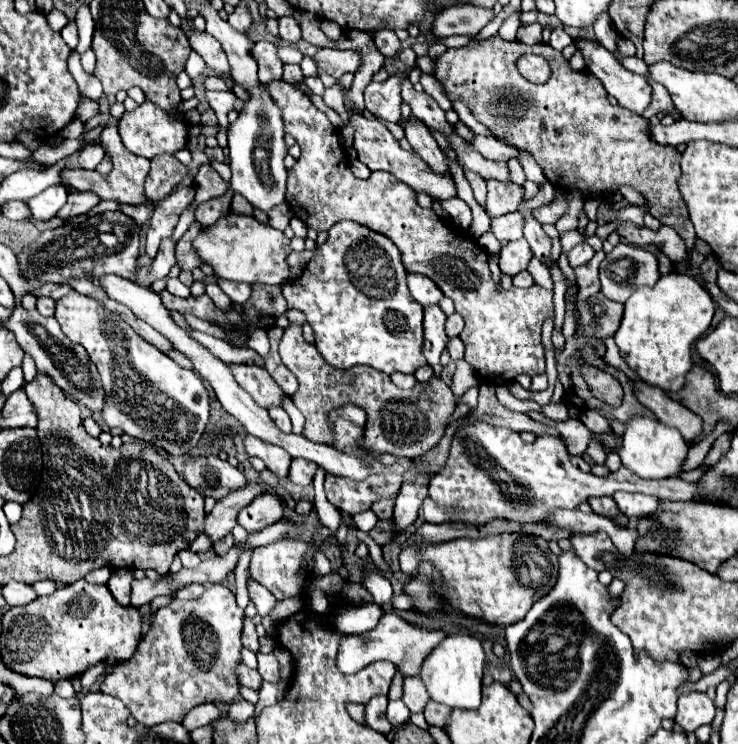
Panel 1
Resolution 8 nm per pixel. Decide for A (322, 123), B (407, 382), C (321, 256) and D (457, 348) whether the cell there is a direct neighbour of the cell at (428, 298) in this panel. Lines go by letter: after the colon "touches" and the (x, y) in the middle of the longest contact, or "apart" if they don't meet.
A: touches (428, 278)
B: apart
C: touches (411, 293)
D: apart

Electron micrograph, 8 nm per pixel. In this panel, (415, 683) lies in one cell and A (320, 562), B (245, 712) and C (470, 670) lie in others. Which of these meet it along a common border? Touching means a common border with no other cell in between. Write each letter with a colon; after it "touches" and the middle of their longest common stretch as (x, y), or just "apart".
A: apart
B: apart
C: touches (424, 686)

